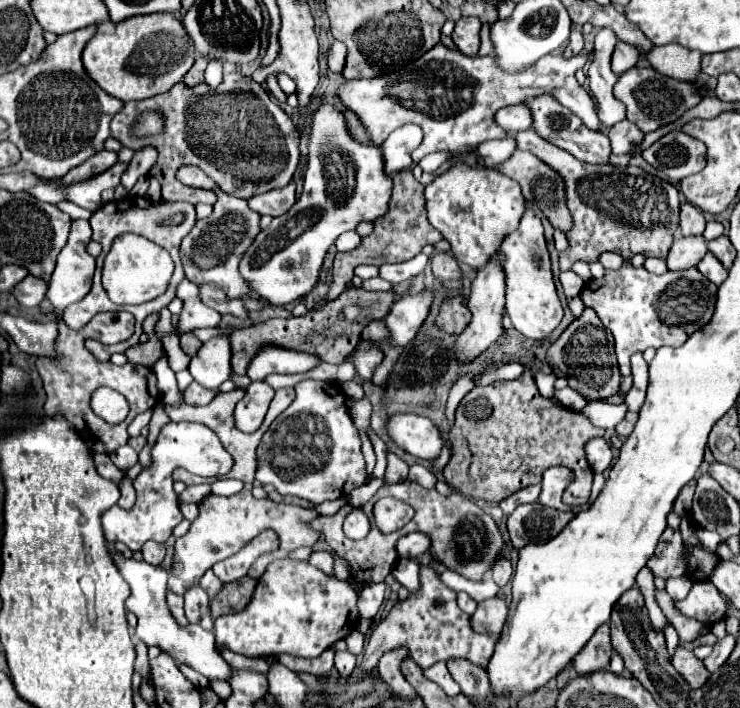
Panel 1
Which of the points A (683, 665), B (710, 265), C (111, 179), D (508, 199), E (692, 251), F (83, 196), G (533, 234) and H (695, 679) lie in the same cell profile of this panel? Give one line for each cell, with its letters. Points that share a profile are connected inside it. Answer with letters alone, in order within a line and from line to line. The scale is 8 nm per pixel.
A H
B
C F
D
E
G

